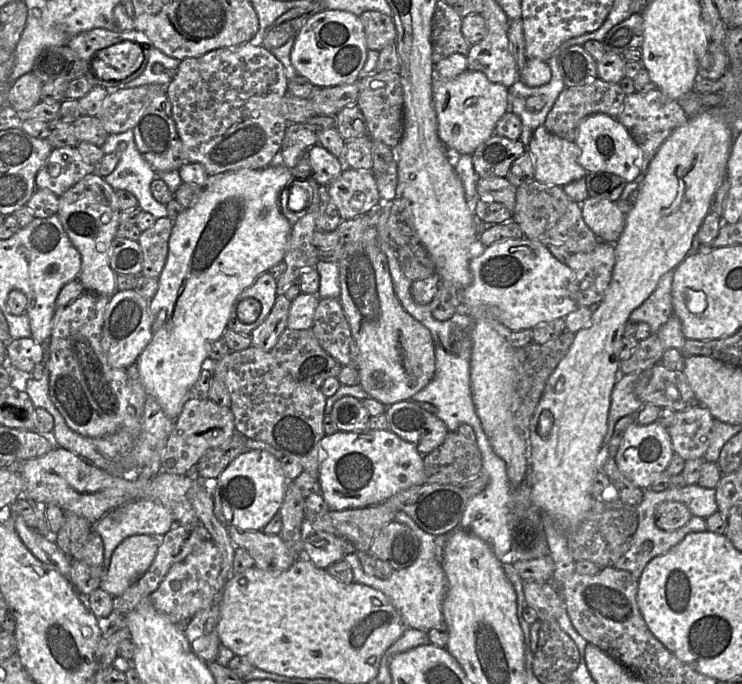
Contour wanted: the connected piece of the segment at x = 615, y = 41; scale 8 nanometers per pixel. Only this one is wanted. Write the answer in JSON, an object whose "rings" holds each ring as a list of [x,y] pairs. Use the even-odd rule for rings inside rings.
{"rings":[[[634,13],[613,26],[602,43],[606,52],[621,54],[632,48],[641,49],[643,40],[643,15],[642,13]]]}

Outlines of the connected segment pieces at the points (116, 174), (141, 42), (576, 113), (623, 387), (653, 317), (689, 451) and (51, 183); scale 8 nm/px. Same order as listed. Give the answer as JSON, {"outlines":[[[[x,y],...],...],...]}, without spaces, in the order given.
{"outlines":[[[[133,129],[109,134],[100,148],[104,154],[111,154],[118,148],[120,142],[126,143],[126,149],[122,151],[116,168],[104,177],[105,181],[115,191],[131,192],[137,198],[139,207],[155,218],[168,217],[166,205],[159,203],[151,193],[150,185],[157,172],[137,149]]],[[[96,28],[75,35],[70,39],[67,46],[75,51],[82,61],[87,63],[88,71],[91,71],[91,60],[99,50],[124,41],[137,43],[144,54],[140,67],[123,81],[129,82],[139,77],[145,70],[149,60],[149,50],[153,47],[141,32],[136,30],[118,32]]],[[[596,78],[590,84],[578,87],[565,88],[556,99],[551,110],[547,114],[544,122],[547,130],[569,142],[575,142],[577,128],[580,122],[586,117],[593,114],[606,114],[610,117],[617,118],[622,110],[625,93],[619,84],[605,82]]],[[[631,373],[622,376],[612,390],[607,421],[607,432],[604,436],[603,446],[608,447],[616,423],[622,417],[635,415],[642,407],[643,403],[634,393],[634,386],[638,376],[639,373]]],[[[676,267],[665,273],[651,295],[629,316],[629,321],[646,322],[652,334],[657,334],[672,314],[671,289]]],[[[702,405],[675,412],[674,421],[667,428],[674,453],[681,456],[685,461],[702,459],[710,443],[713,420],[714,418],[708,409]]],[[[77,146],[53,149],[35,178],[36,189],[48,189],[61,196],[95,167],[79,152]]]]}

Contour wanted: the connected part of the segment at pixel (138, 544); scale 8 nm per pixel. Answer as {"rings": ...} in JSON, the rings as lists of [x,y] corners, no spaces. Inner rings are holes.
{"rings":[[[138,534],[124,539],[115,549],[109,567],[104,570],[100,588],[112,597],[124,593],[151,566],[159,545],[159,539],[152,535]]]}

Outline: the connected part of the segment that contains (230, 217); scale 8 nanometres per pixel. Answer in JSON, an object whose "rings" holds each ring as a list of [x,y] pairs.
{"rings":[[[271,164],[262,169],[239,169],[218,173],[208,177],[207,185],[203,188],[197,204],[192,208],[184,209],[173,222],[172,232],[168,241],[166,263],[158,278],[158,290],[149,302],[149,311],[152,317],[154,317],[152,326],[153,336],[136,361],[147,395],[153,396],[157,400],[164,413],[170,419],[176,420],[178,418],[185,403],[191,397],[191,388],[200,375],[203,362],[208,358],[208,345],[223,336],[223,333],[227,329],[232,306],[237,297],[250,287],[261,274],[268,272],[273,266],[284,260],[291,224],[281,212],[279,196],[292,183],[293,171],[283,164]]]}

